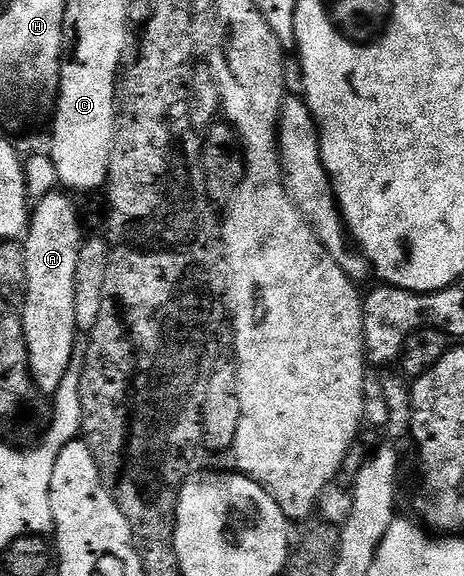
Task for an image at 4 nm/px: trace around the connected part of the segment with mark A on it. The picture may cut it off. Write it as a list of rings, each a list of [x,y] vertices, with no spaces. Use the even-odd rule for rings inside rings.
[[[59,192],[49,193],[39,205],[34,205],[23,244],[27,287],[23,292],[21,319],[31,377],[44,394],[54,394],[61,386],[69,370],[77,343],[75,336],[79,332],[74,313],[77,305],[75,279],[85,233],[79,225],[79,212],[71,201],[74,199]]]

